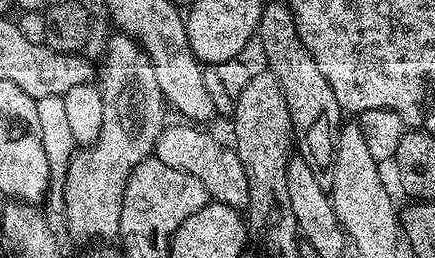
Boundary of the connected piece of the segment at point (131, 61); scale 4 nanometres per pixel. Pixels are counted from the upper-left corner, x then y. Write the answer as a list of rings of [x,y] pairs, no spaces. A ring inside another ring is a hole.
[[[121,31],[115,34],[106,45],[102,69],[100,65],[104,127],[100,127],[96,143],[79,148],[70,158],[66,179],[60,185],[66,204],[66,229],[74,241],[119,236],[125,185],[133,169],[153,154],[156,139],[168,124],[168,106],[156,83],[154,64],[134,38]]]

